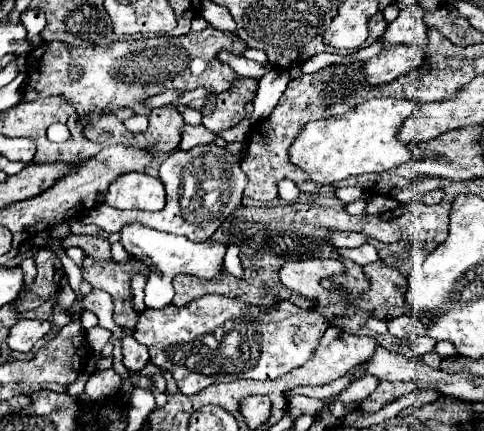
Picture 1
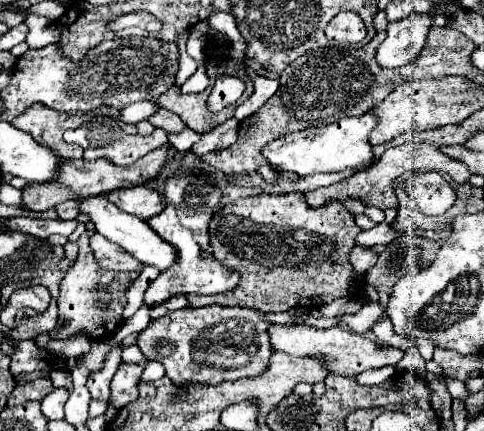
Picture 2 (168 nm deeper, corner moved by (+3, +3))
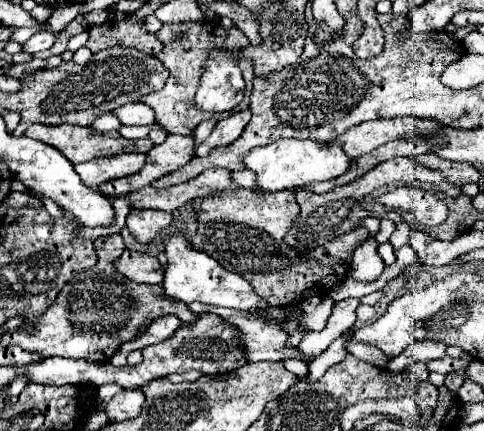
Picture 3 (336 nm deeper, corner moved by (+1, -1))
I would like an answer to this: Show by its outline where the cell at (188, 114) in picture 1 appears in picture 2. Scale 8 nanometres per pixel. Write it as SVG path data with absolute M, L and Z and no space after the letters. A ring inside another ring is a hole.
M149 100L135 102L121 110L121 120L137 124L139 120L147 120L149 116L153 116L153 112L157 112L157 110L161 110L161 106L157 102L149 102Z

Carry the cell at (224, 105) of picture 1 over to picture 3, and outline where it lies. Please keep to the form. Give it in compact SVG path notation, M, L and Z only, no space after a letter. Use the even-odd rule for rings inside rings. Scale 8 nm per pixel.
M205 20L205 22L183 22L183 24L163 24L163 28L157 32L157 38L159 38L165 46L163 46L161 54L155 56L155 58L157 58L161 64L169 66L171 76L169 76L169 80L167 80L167 84L165 84L163 90L151 92L151 94L143 96L143 100L139 100L139 102L143 102L143 104L147 104L147 106L153 108L153 112L155 112L155 122L157 122L159 126L163 126L169 134L183 134L183 136L187 136L187 134L191 134L191 132L195 130L195 126L197 126L201 120L215 118L220 121L235 112L239 112L239 110L245 110L245 108L250 105L251 82L253 82L253 78L255 78L251 60L241 60L241 62L239 62L239 64L241 64L241 70L243 70L243 78L245 78L245 93L243 102L241 102L237 108L234 108L233 111L218 114L201 112L201 110L197 108L195 100L193 100L195 90L197 90L197 86L199 86L199 78L201 78L201 66L205 64L205 60L207 60L207 56L209 56L209 50L213 50L213 48L225 48L225 50L227 50L227 48L231 48L231 50L235 48L235 50L239 50L239 48L243 48L243 46L249 44L247 36L245 36L239 28L233 26L233 28L227 30L227 28L223 28L219 22L207 22L207 20ZM175 32L185 32L185 34L179 36L179 38L175 38Z

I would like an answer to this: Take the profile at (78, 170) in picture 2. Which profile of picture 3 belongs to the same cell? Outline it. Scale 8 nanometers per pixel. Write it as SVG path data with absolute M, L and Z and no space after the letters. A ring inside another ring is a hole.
M169 134L163 144L153 146L147 152L147 160L145 160L143 168L137 174L101 184L99 190L107 192L107 194L113 194L113 196L119 196L123 192L145 188L153 180L185 166L193 156L195 156L195 136L193 134L191 136Z

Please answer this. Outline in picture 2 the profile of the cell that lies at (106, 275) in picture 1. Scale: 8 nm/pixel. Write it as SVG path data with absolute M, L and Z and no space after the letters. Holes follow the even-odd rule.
M89 230L83 232L77 240L79 246L79 256L77 262L69 268L61 282L61 294L59 294L59 320L67 320L69 324L59 330L55 338L67 338L75 332L85 332L89 338L109 338L115 328L121 322L121 312L125 306L125 294L123 290L133 282L135 274L133 272L111 272L93 260L93 252L89 248Z

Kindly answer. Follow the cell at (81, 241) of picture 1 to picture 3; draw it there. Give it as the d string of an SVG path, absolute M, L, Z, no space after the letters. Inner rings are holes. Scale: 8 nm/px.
M125 250L121 258L117 260L117 270L123 272L129 280L135 282L147 282L147 284L163 284L163 266L159 264L157 258L149 254L139 254L139 252L129 252Z

